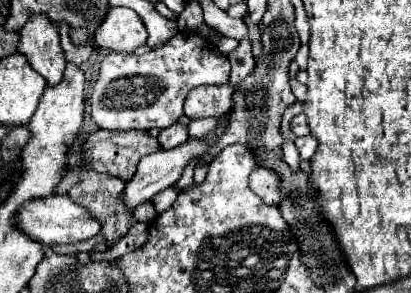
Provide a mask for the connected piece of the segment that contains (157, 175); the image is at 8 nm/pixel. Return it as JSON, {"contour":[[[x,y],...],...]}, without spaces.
{"contour":[[[223,123],[207,141],[187,141],[185,145],[179,145],[179,147],[175,147],[175,149],[171,149],[171,151],[159,151],[159,153],[155,153],[155,155],[143,157],[143,161],[139,161],[139,167],[137,167],[135,177],[133,177],[131,181],[127,181],[127,185],[125,185],[125,191],[123,191],[123,197],[121,197],[123,205],[133,213],[139,203],[151,201],[159,191],[163,191],[163,189],[175,185],[175,183],[179,181],[179,177],[181,177],[181,173],[183,173],[187,161],[189,161],[191,157],[201,159],[203,153],[209,149],[209,143],[211,143],[219,133],[223,133],[225,125],[227,125],[227,123]]]}

